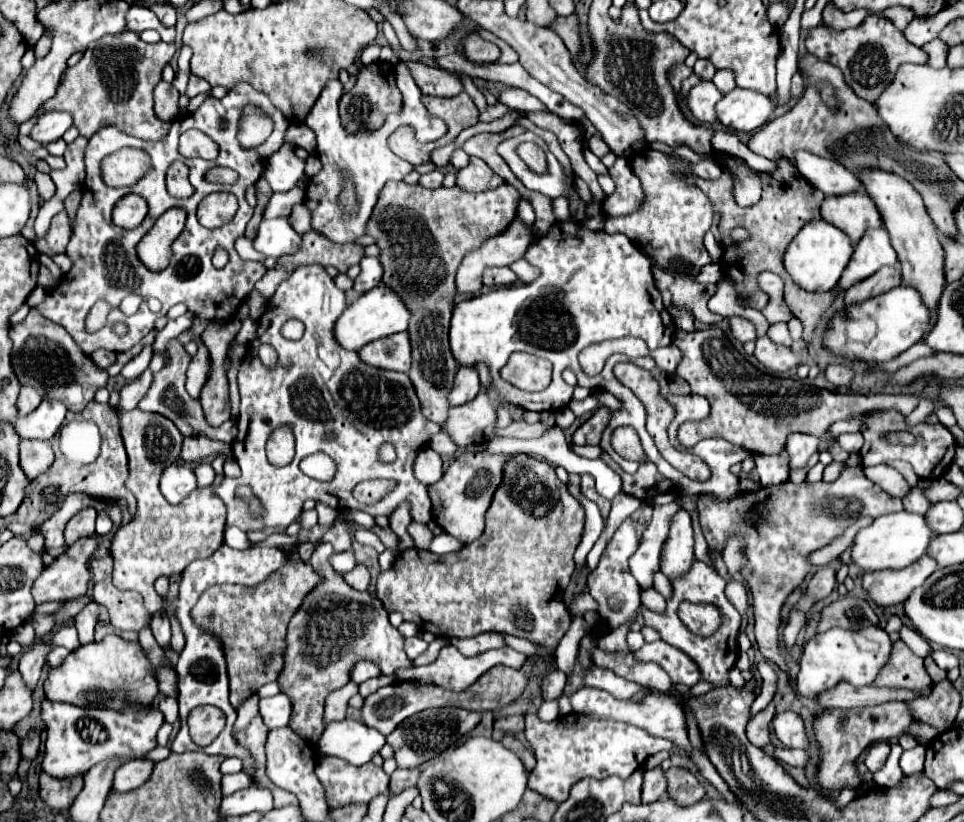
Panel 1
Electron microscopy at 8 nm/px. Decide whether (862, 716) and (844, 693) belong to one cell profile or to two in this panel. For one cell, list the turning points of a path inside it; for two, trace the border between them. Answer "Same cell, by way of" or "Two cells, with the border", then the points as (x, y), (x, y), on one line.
Two cells, with the border (823, 708), (857, 708), (868, 707), (893, 701), (905, 702)

